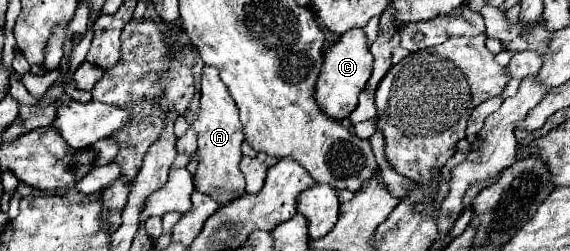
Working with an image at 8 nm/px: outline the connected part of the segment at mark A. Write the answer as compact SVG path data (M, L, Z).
M211 66L203 68L203 80L201 80L201 100L199 100L199 116L191 124L191 128L197 134L197 174L195 174L195 190L211 196L221 206L231 204L237 196L243 196L245 192L245 178L239 170L241 162L241 144L243 144L243 132L239 122L237 106L223 82L219 82L219 72Z

